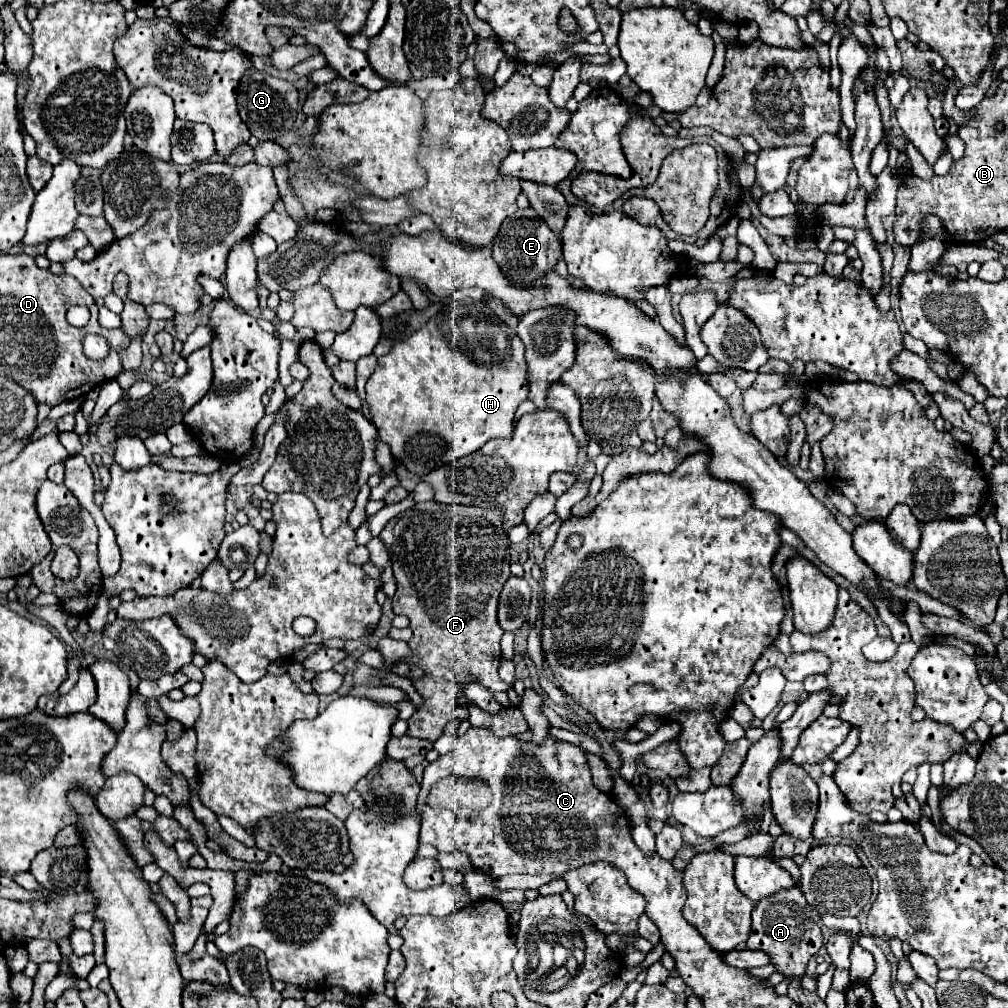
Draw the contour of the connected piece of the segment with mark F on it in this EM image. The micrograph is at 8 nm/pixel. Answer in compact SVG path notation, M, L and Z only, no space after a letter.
M421 502L421 504L415 504L413 508L409 508L407 512L403 514L397 514L395 518L391 518L385 528L381 530L379 538L381 542L385 544L389 556L391 556L391 566L393 566L393 574L395 574L395 580L397 580L397 592L395 596L391 598L393 602L393 612L395 614L405 614L411 624L409 628L413 630L413 638L407 642L409 648L411 648L411 656L403 658L401 662L407 662L411 666L419 666L423 670L423 676L419 678L413 678L413 686L415 690L419 692L419 696L423 698L423 708L417 708L415 714L407 720L409 722L409 730L407 730L407 736L413 736L413 738L421 738L421 740L429 740L429 742L435 742L441 734L443 734L443 728L447 722L451 722L455 716L453 716L453 710L457 708L459 704L459 698L463 696L461 688L465 684L471 684L471 682L477 682L489 690L495 690L495 692L507 692L509 690L509 684L505 684L499 674L497 674L497 668L499 668L499 662L501 662L501 648L499 648L499 640L503 636L503 628L499 626L497 622L497 604L499 604L499 594L503 590L503 584L507 582L507 578L511 576L509 572L509 540L507 540L507 534L505 530L501 528L501 512L503 510L485 510L485 508L471 508L471 506L443 506L439 502Z

